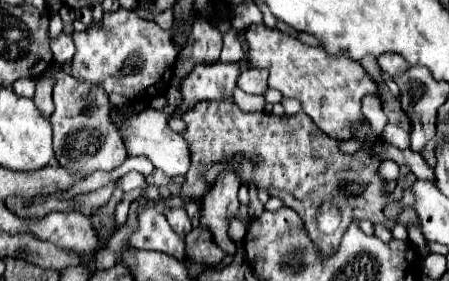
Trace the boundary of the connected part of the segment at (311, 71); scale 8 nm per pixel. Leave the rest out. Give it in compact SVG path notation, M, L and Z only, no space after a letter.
M250 24L244 30L248 42L248 68L268 70L268 88L276 88L284 98L296 98L302 110L316 122L320 130L334 138L348 140L352 126L362 120L360 100L368 92L378 92L372 78L366 74L358 60L348 60L346 54L330 58L322 48L308 46L298 38L292 38L276 28L266 28L264 24Z

